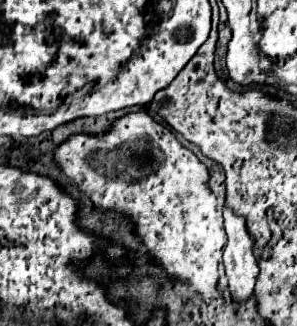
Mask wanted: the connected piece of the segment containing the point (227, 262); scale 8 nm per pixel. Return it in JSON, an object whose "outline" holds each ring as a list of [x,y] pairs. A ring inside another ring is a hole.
{"outline":[[[224,207],[224,229],[228,243],[224,247],[224,267],[228,287],[238,305],[244,305],[252,297],[252,289],[258,275],[258,265],[252,255],[252,237],[246,231],[244,217],[234,215]]]}

